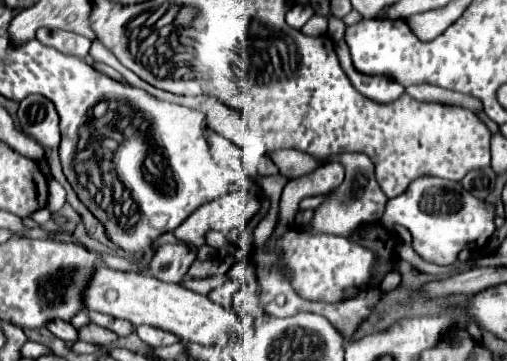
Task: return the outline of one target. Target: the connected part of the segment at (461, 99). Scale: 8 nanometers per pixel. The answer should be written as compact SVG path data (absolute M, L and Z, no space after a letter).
M415 84L407 88L407 94L413 96L415 100L423 100L423 102L443 102L443 104L457 104L457 106L465 106L473 112L481 110L481 102L479 98L467 96L467 94L459 94L459 92L451 92L451 90L443 90L439 86L431 86L431 84Z

